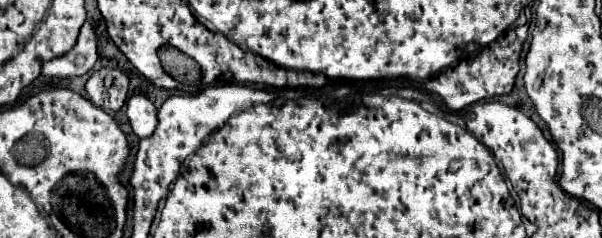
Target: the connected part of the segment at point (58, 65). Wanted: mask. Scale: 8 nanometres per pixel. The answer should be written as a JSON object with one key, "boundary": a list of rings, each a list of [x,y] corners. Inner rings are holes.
{"boundary":[[[84,22],[84,26],[80,28],[78,34],[78,42],[76,46],[66,52],[64,56],[58,56],[50,62],[46,62],[42,66],[42,76],[48,78],[70,78],[70,76],[82,76],[88,70],[92,70],[92,66],[98,60],[98,52],[96,52],[96,34],[90,26],[90,22]]]}

